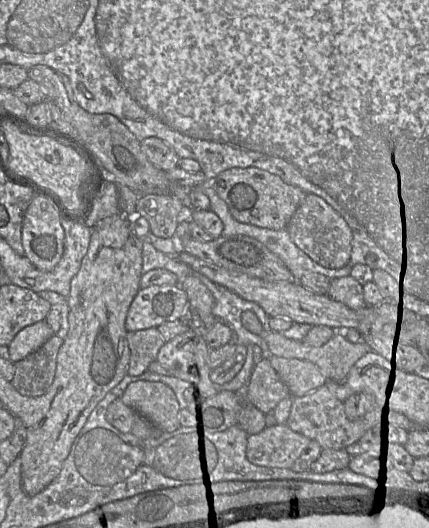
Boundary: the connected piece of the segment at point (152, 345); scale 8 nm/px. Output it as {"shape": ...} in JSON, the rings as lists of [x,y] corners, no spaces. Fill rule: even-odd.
{"shape":[[[157,327],[128,331],[127,340],[130,348],[127,374],[131,376],[143,374],[165,343]]]}

